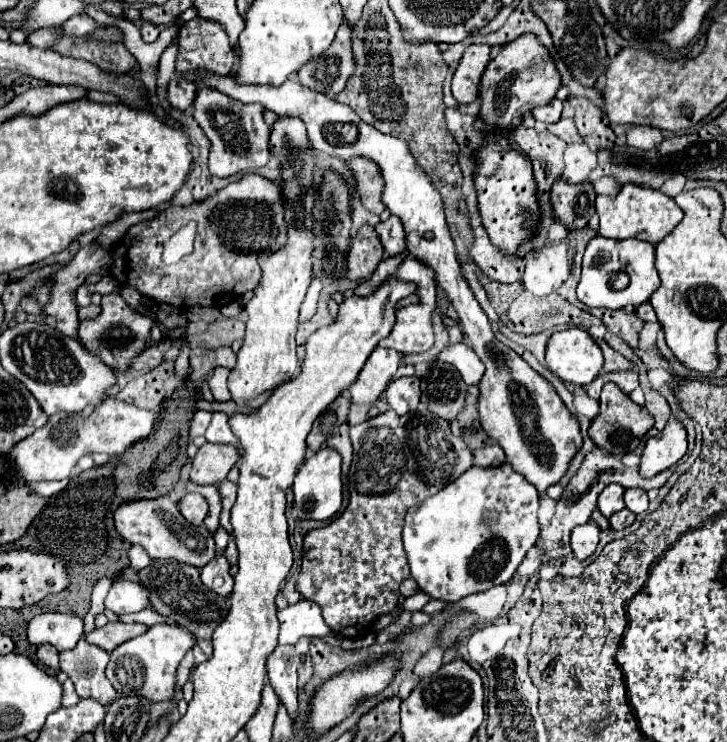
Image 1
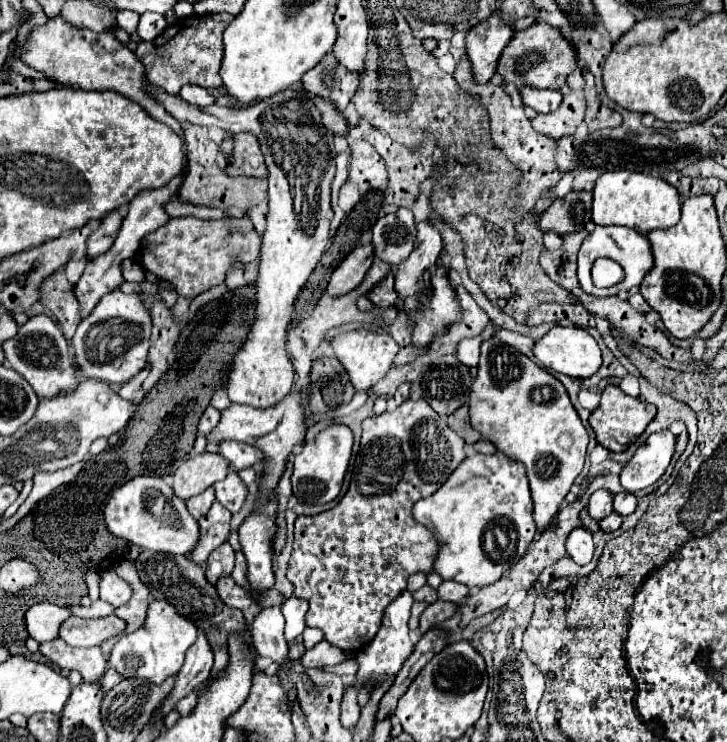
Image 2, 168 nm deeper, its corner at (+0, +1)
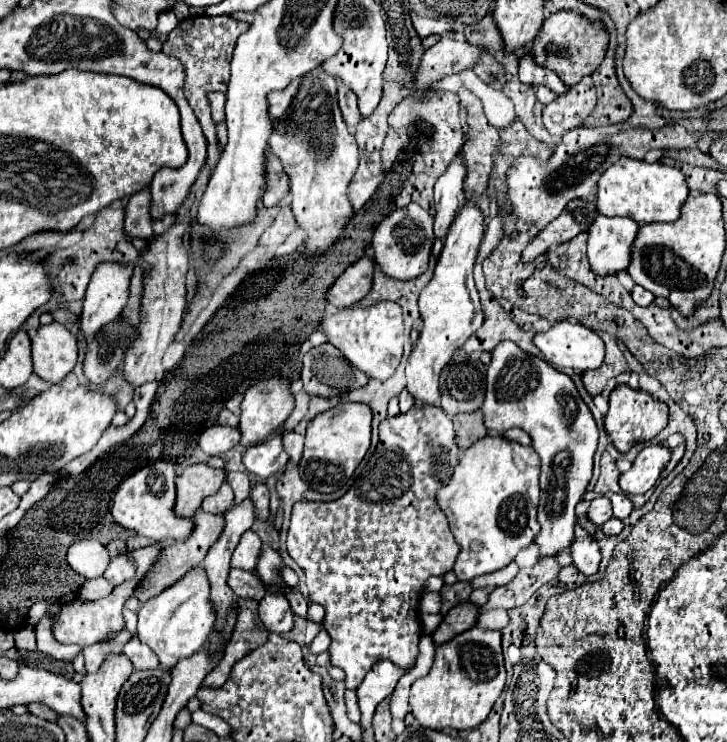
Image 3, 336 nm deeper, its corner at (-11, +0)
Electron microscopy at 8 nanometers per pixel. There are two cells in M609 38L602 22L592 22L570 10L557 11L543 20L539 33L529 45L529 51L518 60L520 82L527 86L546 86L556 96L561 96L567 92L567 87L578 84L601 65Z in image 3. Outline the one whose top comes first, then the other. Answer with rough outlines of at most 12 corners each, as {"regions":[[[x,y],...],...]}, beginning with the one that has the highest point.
{"regions":[[[562,10],[529,45],[571,87],[601,65],[602,22]],[[529,51],[518,60],[520,82],[546,86],[556,96],[567,86],[555,71],[538,65]]]}

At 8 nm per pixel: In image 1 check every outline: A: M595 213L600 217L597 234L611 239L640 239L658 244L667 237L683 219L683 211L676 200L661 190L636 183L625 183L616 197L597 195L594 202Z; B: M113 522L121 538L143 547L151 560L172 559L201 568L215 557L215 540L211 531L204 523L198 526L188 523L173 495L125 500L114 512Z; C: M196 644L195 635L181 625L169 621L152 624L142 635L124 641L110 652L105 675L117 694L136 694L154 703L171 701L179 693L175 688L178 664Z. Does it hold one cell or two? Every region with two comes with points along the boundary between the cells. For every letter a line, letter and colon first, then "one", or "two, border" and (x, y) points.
A: one
B: one
C: one

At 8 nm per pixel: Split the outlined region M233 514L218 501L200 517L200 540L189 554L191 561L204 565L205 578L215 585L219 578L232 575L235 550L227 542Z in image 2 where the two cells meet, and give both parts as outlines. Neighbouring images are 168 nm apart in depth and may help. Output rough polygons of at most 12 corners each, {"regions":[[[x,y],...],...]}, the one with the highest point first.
{"regions":[[[218,501],[200,517],[200,540],[189,554],[204,565],[227,541],[233,514]],[[226,541],[210,553],[205,578],[215,585],[232,575],[235,550]]]}

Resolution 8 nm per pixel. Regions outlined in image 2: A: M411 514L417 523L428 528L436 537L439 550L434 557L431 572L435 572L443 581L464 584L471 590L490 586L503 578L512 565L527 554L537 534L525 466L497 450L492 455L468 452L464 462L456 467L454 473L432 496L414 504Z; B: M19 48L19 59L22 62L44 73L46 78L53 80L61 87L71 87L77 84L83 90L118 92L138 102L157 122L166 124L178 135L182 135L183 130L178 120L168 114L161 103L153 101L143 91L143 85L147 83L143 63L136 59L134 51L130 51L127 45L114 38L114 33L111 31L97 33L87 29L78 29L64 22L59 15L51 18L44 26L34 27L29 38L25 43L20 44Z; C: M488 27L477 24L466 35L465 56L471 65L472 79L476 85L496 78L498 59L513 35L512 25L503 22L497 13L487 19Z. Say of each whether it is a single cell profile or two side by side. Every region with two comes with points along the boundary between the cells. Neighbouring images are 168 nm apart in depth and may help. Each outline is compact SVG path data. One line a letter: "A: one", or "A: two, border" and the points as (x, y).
A: one
B: one
C: one

